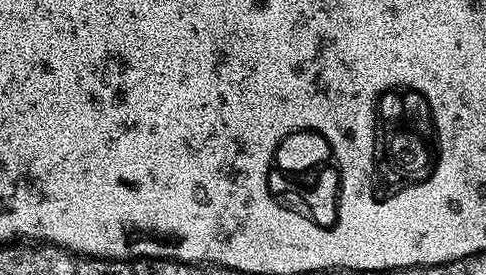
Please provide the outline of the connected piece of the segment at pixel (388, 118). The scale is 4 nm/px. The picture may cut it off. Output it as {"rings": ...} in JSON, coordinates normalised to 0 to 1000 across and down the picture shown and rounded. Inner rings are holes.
{"rings":[[[794,302],[770,360],[774,371],[761,375],[770,713],[800,731],[833,695],[852,695],[852,680],[868,680],[868,665],[885,665],[901,636],[901,593],[909,593],[909,476],[901,476],[901,418],[893,418],[885,345],[860,331],[852,302]]]}

